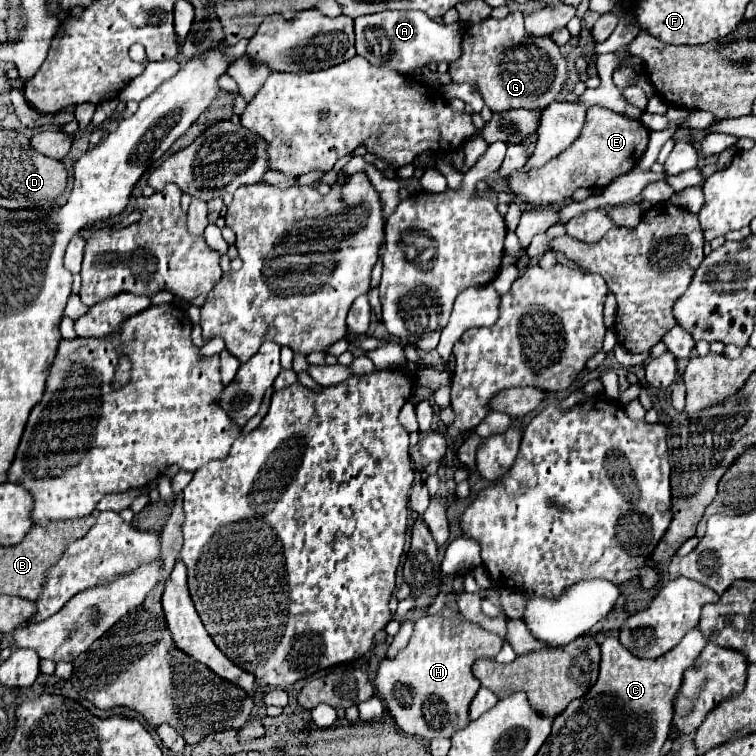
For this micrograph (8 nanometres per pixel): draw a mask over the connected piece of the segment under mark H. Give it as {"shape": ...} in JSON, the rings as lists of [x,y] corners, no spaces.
{"shape":[[[446,611],[444,615],[424,615],[414,623],[414,633],[408,645],[394,657],[382,659],[380,669],[376,675],[376,691],[382,697],[384,705],[388,707],[390,715],[398,723],[398,727],[410,735],[418,735],[422,739],[434,737],[452,737],[458,729],[468,723],[468,707],[474,699],[476,691],[480,689],[480,681],[472,675],[472,665],[480,657],[496,657],[502,649],[502,637],[480,629],[480,625],[472,625],[460,617],[456,611]]]}

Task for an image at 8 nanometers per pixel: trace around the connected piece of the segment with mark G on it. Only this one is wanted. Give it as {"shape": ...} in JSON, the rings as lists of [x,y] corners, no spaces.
{"shape":[[[512,11],[504,19],[488,17],[480,23],[466,25],[460,47],[462,53],[450,63],[448,73],[454,83],[478,85],[484,105],[490,107],[492,113],[504,113],[504,109],[542,111],[564,89],[566,59],[550,37],[532,37],[526,33],[520,11]]]}

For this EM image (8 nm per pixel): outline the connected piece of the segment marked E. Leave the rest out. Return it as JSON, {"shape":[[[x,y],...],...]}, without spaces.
{"shape":[[[594,105],[586,113],[586,123],[578,141],[574,141],[558,157],[550,159],[540,169],[518,171],[506,177],[508,189],[526,205],[544,207],[564,203],[572,197],[578,187],[606,187],[616,177],[628,173],[638,165],[638,159],[644,155],[648,145],[648,129],[638,119],[628,119],[612,109]]]}

